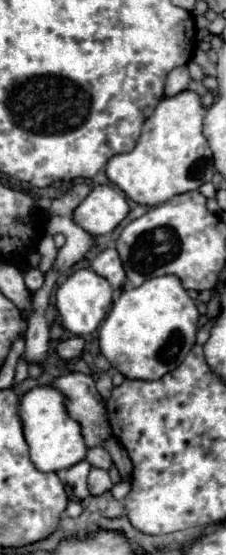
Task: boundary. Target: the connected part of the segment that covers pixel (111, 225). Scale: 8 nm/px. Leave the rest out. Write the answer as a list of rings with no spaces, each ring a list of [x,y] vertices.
[[[97,185],[75,209],[73,221],[91,235],[111,233],[129,213],[125,195],[109,185]]]

